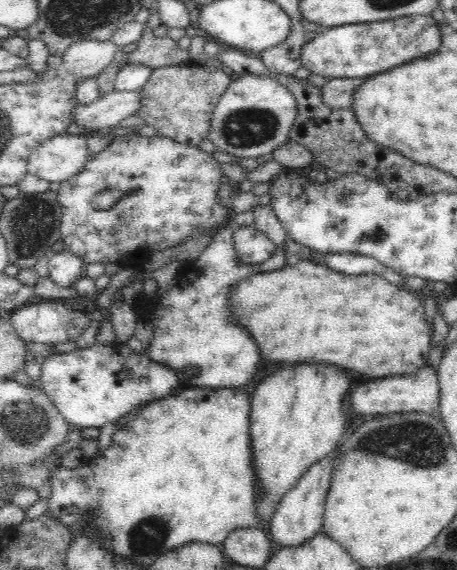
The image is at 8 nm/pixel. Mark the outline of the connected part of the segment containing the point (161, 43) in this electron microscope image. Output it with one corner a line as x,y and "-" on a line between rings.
146,26
137,47
124,54
123,62
123,64
141,64
151,69
187,63
192,63
187,49
181,48
177,40
169,36
164,38
153,36
152,30

